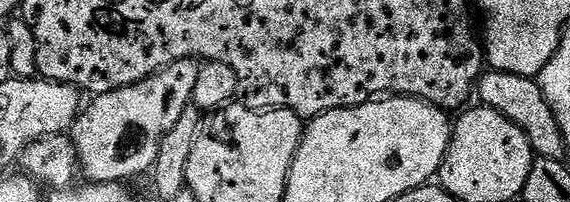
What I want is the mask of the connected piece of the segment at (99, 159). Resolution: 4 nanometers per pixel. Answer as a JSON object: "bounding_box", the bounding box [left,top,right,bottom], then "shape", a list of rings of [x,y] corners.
{"bounding_box":[71,59,199,183],"shape":[[[184,59],[164,67],[150,79],[90,98],[71,128],[71,138],[77,150],[80,174],[91,183],[125,183],[133,181],[129,179],[143,174],[144,171],[145,174],[152,172],[156,158],[159,156],[160,143],[171,129],[175,129],[183,109],[192,104],[195,81],[199,81],[198,60]]]}

